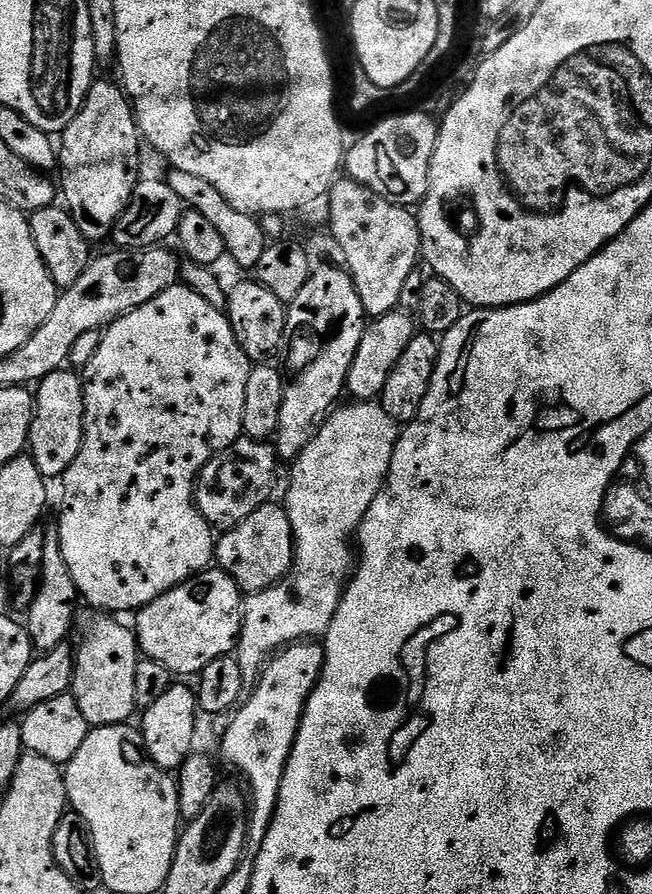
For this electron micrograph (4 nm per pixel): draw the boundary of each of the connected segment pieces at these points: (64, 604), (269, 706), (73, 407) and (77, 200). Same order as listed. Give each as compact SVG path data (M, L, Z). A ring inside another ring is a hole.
M52 524L44 531L43 558L40 567L40 579L37 583L36 596L27 609L24 625L31 636L33 647L39 652L49 652L58 645L65 643L73 626L76 600L78 604L79 592L74 586L73 578L69 574L69 567L61 552L60 529Z
M312 638L307 642L297 642L280 649L259 673L254 685L256 693L252 697L249 695L235 709L231 717L233 720L224 732L220 752L234 771L244 775L243 783L246 785L248 802L246 848L249 853L259 852L272 825L284 771L300 729L300 719L304 717L304 704L310 698L316 683L320 681L320 671L323 668L324 646L319 639Z
M72 370L50 374L34 388L32 425L28 431L31 458L43 476L60 478L74 462L74 458L78 458L78 450L82 450L83 441L84 381Z
M97 79L88 91L83 109L61 133L58 164L62 172L60 190L75 224L88 241L96 244L111 235L112 226L129 204L140 181L139 124L127 93L116 83Z

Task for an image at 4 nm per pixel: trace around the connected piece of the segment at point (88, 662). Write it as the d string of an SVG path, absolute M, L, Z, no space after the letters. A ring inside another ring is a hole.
M92 614L78 628L84 641L74 652L76 665L70 694L78 702L78 710L82 710L82 718L86 718L92 728L127 724L133 719L131 716L138 712L134 698L134 674L142 653L136 643L135 631L116 620L119 619L108 614Z

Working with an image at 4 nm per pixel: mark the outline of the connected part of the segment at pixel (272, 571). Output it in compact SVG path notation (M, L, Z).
M269 502L258 506L250 518L238 522L229 532L223 533L214 544L214 560L221 572L224 572L233 580L241 593L265 592L270 586L274 586L292 568L292 560L296 557L296 537L291 532L290 518L283 503Z

